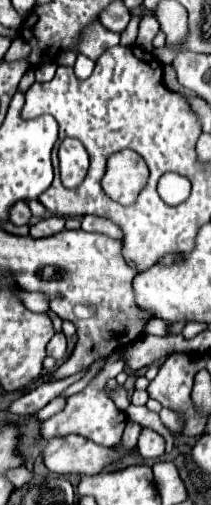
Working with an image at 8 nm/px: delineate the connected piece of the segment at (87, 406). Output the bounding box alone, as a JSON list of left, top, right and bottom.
[42,354,128,446]

